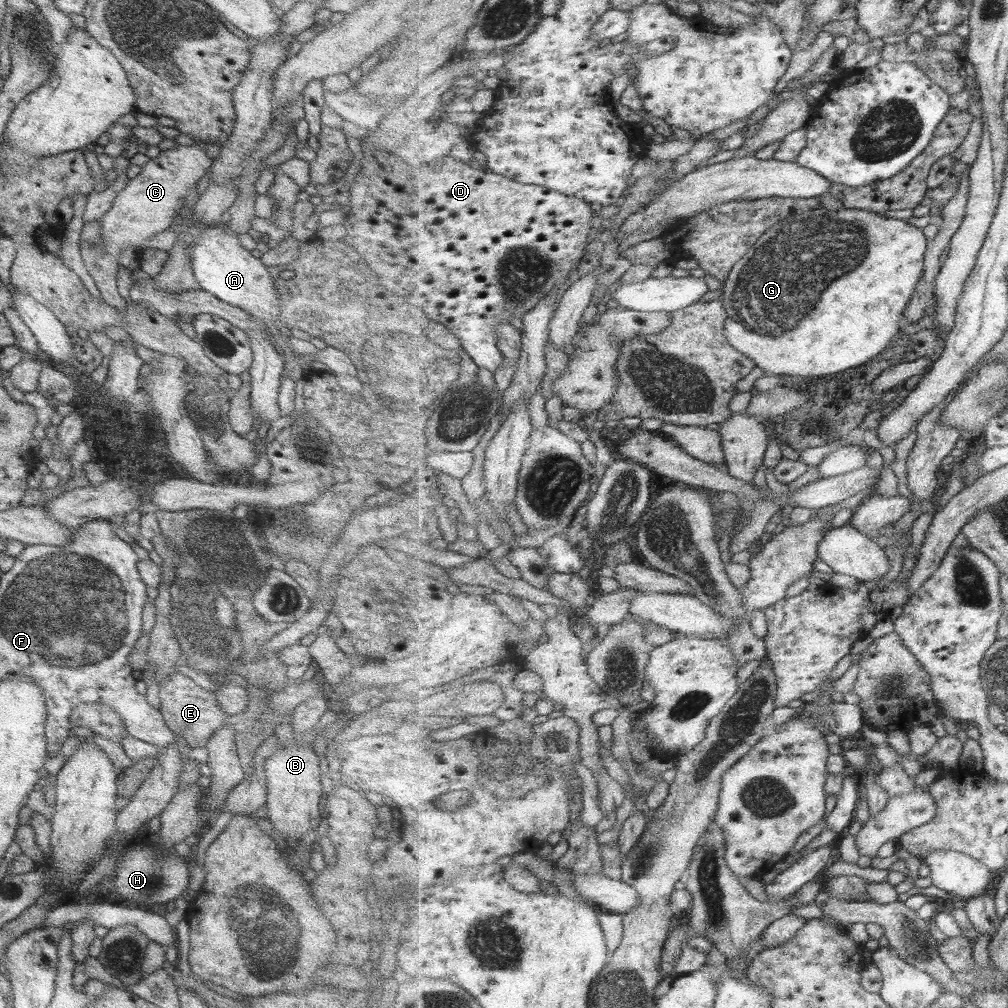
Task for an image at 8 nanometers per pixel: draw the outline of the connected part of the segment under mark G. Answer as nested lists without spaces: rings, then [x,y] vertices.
[[[824,206],[817,210],[809,210],[803,214],[794,215],[785,222],[771,227],[756,243],[749,253],[735,266],[725,280],[721,299],[724,302],[728,319],[726,320],[726,337],[735,348],[746,354],[757,367],[767,375],[804,376],[805,379],[829,376],[837,372],[845,372],[850,368],[861,366],[878,358],[889,342],[899,334],[900,326],[904,326],[905,310],[917,291],[917,286],[925,272],[927,248],[930,241],[923,234],[922,228],[913,226],[904,219],[895,219],[881,215],[881,212],[859,210],[843,206],[835,211]]]

